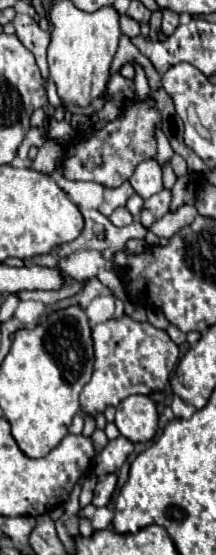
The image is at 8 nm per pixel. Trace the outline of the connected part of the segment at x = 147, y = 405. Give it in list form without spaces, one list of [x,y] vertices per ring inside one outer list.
[[[127,396],[115,414],[119,432],[131,442],[147,442],[157,433],[159,414],[155,402],[149,396]]]

